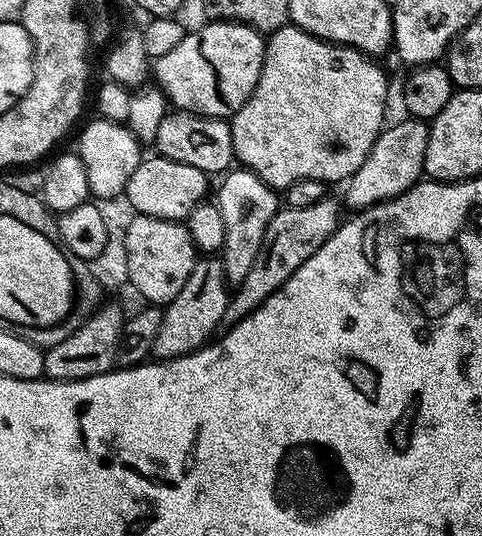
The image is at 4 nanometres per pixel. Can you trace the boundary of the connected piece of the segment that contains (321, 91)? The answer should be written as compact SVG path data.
M285 25L279 27L277 31L271 32L264 45L264 64L262 65L262 73L258 77L258 85L254 85L254 93L250 93L247 101L240 105L240 108L234 112L230 119L235 162L241 168L255 173L259 179L266 181L266 185L270 185L274 189L287 189L290 185L294 185L294 181L302 181L303 179L317 179L325 185L332 185L339 179L340 182L347 181L362 165L362 161L366 161L374 141L386 126L384 110L388 107L388 79L384 76L383 69L376 63L379 62L371 55L363 55L358 49L343 47L340 43L327 43L325 39L314 37L300 27Z

